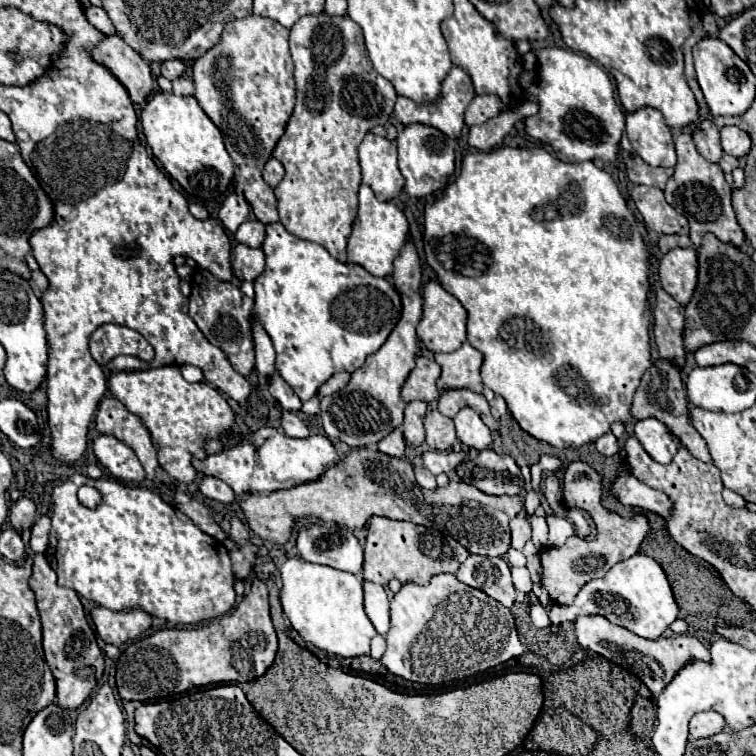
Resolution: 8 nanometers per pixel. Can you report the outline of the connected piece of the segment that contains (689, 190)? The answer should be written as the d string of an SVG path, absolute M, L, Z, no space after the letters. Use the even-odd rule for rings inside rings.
M683 132L675 138L675 150L677 150L677 166L663 194L669 206L673 206L679 214L687 216L691 242L695 244L695 248L699 248L703 234L713 234L717 236L719 242L739 248L745 242L745 234L731 206L731 186L725 182L723 170L719 168L719 164L713 164L703 156L699 156L691 140L691 132Z

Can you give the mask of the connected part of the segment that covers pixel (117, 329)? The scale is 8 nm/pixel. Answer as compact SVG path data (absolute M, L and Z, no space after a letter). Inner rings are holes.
M101 324L89 338L89 352L99 364L107 364L117 354L137 356L147 362L153 360L151 344L137 330L119 324ZM97 352L99 352L99 360L97 360Z

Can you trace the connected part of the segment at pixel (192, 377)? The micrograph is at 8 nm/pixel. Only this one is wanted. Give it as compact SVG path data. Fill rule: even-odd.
M179 366L179 370L187 382L201 382L203 380L203 372L197 366Z

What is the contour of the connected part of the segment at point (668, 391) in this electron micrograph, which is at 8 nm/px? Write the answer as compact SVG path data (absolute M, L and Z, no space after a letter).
M657 360L641 378L641 384L635 392L633 398L633 408L631 408L633 418L643 420L643 418L657 418L661 420L669 432L699 460L703 462L711 462L711 456L707 452L707 444L701 438L701 434L691 426L689 422L689 414L687 414L687 398L685 398L685 386L681 382L679 376L679 368L675 368L671 362L667 360Z

